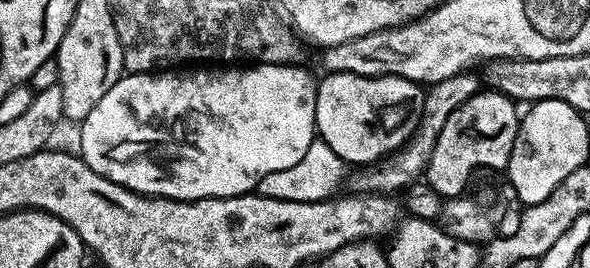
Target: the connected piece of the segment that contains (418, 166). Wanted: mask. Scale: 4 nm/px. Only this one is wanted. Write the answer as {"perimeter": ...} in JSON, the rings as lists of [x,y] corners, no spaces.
{"perimeter":[[[473,72],[447,76],[447,80],[432,83],[424,91],[425,99],[421,109],[421,119],[417,122],[415,132],[411,132],[411,136],[406,142],[392,154],[380,158],[378,162],[370,162],[354,169],[357,171],[354,174],[352,171],[347,178],[347,186],[348,184],[350,186],[348,189],[359,194],[393,196],[396,195],[396,190],[404,191],[406,187],[418,181],[429,166],[431,152],[435,152],[435,140],[439,140],[439,132],[443,132],[443,124],[447,124],[447,116],[451,116],[451,112],[455,112],[455,108],[459,108],[459,104],[471,100],[471,96],[478,94],[482,86],[482,79],[476,73],[473,75]]]}

